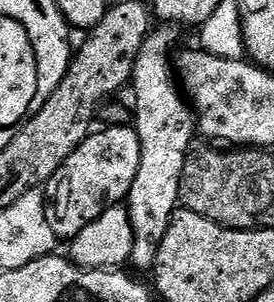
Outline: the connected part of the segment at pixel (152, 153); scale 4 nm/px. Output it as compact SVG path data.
M169 24L151 29L140 48L140 56L136 56L132 79L132 125L140 136L140 172L136 172L136 180L132 180L128 199L134 237L129 265L146 272L153 271L160 240L164 240L164 232L168 232L168 224L179 209L180 172L184 172L184 160L192 149L190 141L196 138L194 111L172 69L172 55L179 45L178 34Z

